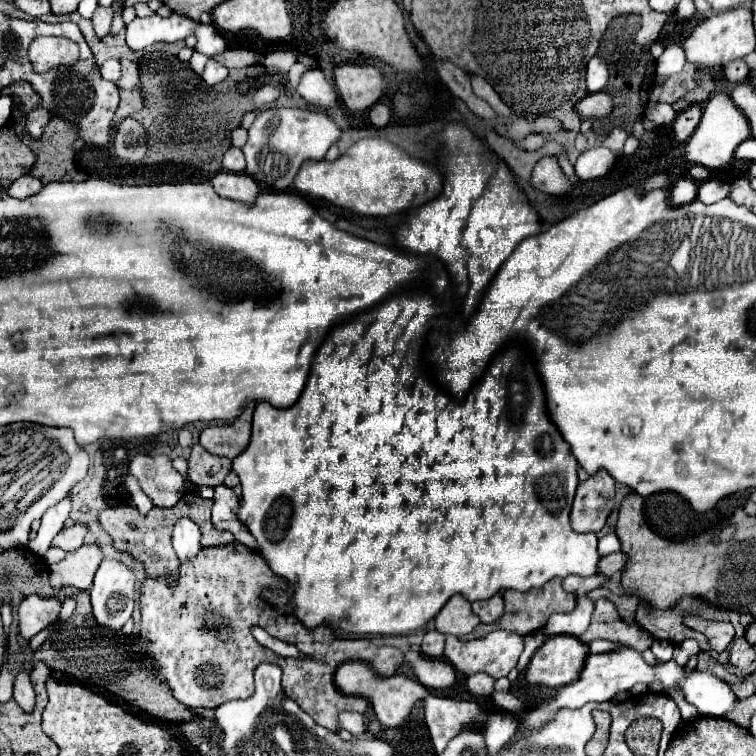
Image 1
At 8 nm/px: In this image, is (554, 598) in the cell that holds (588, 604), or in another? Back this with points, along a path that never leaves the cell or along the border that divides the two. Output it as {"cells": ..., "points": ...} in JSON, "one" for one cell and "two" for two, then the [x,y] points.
{"cells":"two","points":[[542,630],[545,627],[545,624],[547,623],[549,616],[552,616],[556,613],[572,612],[576,606],[576,596]]}

